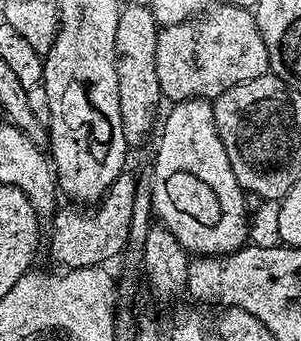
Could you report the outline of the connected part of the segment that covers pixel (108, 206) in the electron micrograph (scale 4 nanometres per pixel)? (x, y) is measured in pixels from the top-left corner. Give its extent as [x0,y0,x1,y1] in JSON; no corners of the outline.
[46,172,136,270]

